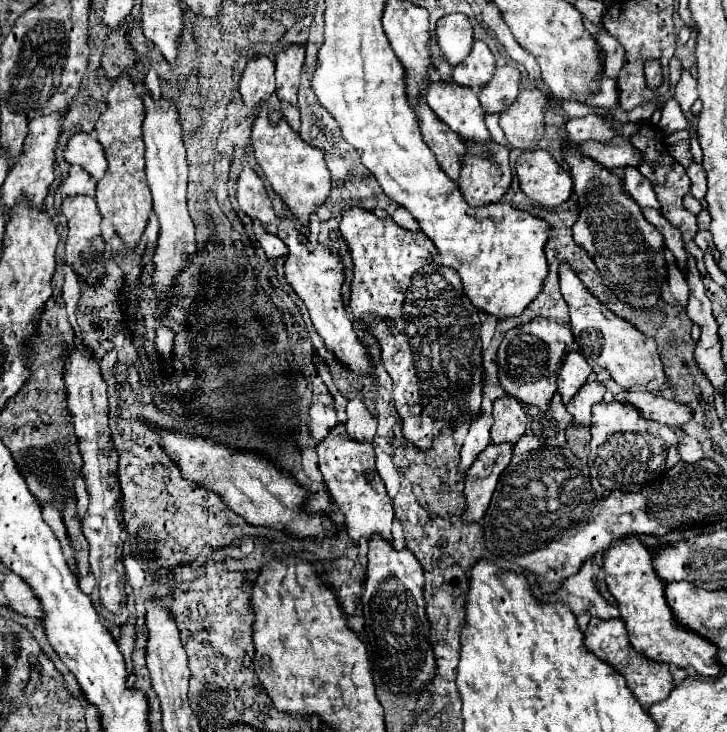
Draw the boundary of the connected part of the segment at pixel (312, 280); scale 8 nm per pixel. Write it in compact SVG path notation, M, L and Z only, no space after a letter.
M282 217L276 233L286 245L288 245L288 257L284 263L284 277L286 283L294 289L294 293L304 301L306 309L310 311L310 319L318 331L318 335L324 339L326 347L352 371L356 373L370 373L370 357L366 355L364 345L358 341L352 321L344 309L342 301L342 283L344 283L344 265L340 255L314 255L308 245L300 239L300 231L292 223L290 217Z

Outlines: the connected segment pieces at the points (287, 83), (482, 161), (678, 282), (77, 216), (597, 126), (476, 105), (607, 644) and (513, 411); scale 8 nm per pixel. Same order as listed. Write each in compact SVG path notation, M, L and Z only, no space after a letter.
M294 43L276 55L276 95L296 105L300 69L304 65L304 43Z
M490 141L490 147L470 147L470 143L464 143L464 145L466 145L466 155L462 155L462 171L460 171L460 179L458 179L458 187L464 195L464 199L472 207L500 201L512 181L510 163L508 163L510 149L502 147L496 141Z
M664 247L664 257L666 257L666 265L668 265L668 283L670 283L670 293L672 297L680 303L680 305L686 305L688 301L688 285L684 281L684 275L682 271L678 269L676 261L674 261L674 255L670 253L670 249Z
M74 195L66 197L62 201L62 215L68 219L68 239L66 239L66 263L86 281L96 283L106 275L106 261L104 261L104 249L106 243L100 237L100 213L96 209L94 197Z
M586 115L580 119L570 119L566 121L566 131L568 131L568 141L578 145L588 139L596 141L608 141L616 135L616 131L598 115Z
M438 81L426 87L426 101L440 121L444 121L464 141L484 143L490 139L484 125L484 109L470 87L454 81Z
M592 617L588 623L588 629L584 633L584 645L598 659L602 659L602 661L608 659L608 663L614 665L614 669L620 675L624 675L628 689L634 693L634 697L640 701L640 705L644 705L644 707L654 705L654 703L666 699L668 693L672 691L672 675L670 675L668 665L658 665L656 661L646 659L644 655L634 651L634 647L628 641L628 631L626 631L622 619L602 621L598 617Z
M504 395L494 401L494 425L490 429L492 443L518 443L526 433L526 411L520 401Z

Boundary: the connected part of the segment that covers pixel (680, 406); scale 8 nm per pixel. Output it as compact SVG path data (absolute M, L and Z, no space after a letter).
M630 391L626 393L624 403L636 407L644 419L658 421L670 427L680 427L690 419L690 409L686 403L678 403L674 399L666 399L648 391Z

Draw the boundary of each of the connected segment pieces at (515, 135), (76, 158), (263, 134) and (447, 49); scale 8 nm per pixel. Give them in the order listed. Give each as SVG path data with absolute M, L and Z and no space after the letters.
M522 89L516 101L500 113L500 127L514 149L536 149L544 137L548 97L540 89Z
M74 133L64 149L64 159L70 165L80 165L94 179L100 179L106 173L106 159L102 145L88 133Z
M260 109L254 125L252 125L252 147L256 153L256 161L262 167L272 189L286 201L290 211L298 217L298 221L308 223L308 217L318 209L318 205L330 193L330 173L324 161L324 151L308 145L288 123L280 119L272 123L268 119L268 109Z
M454 13L446 15L444 19L437 22L435 29L436 41L442 51L442 57L448 65L460 63L468 51L472 49L472 25L466 15Z

